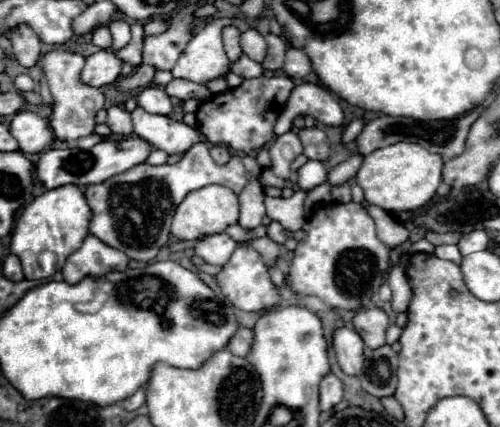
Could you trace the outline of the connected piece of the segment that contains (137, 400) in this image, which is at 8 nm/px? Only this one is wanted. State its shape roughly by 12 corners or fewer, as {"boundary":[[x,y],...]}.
{"boundary":[[144,388],[122,402],[124,410],[138,410],[146,400]]}

